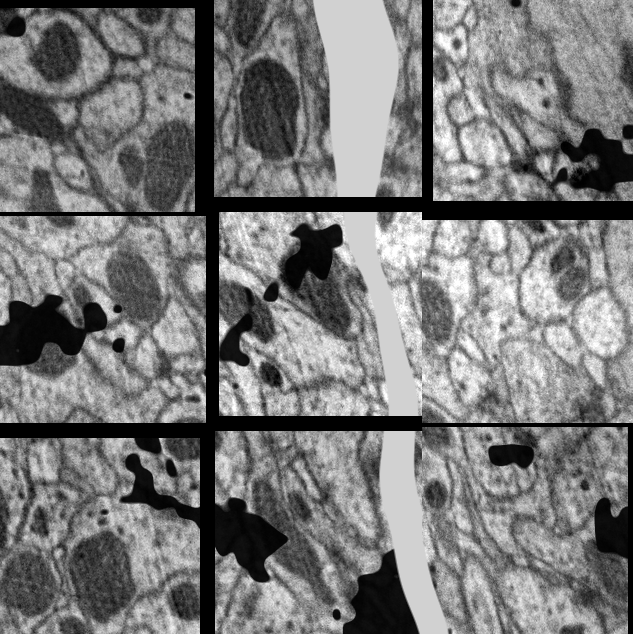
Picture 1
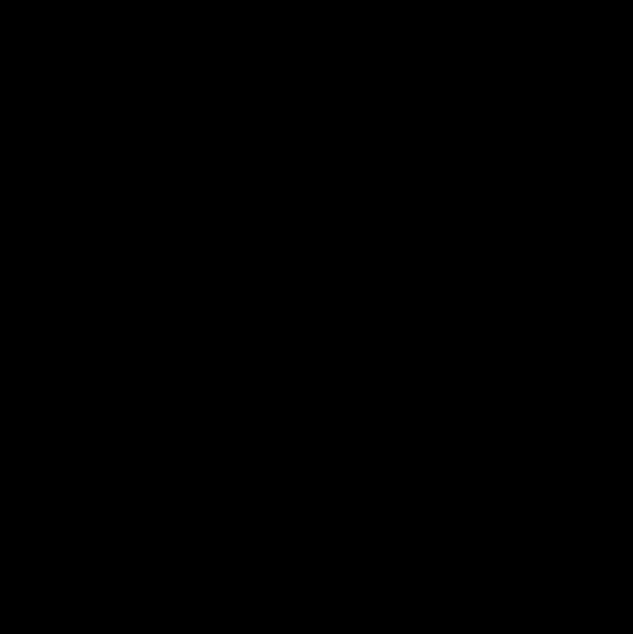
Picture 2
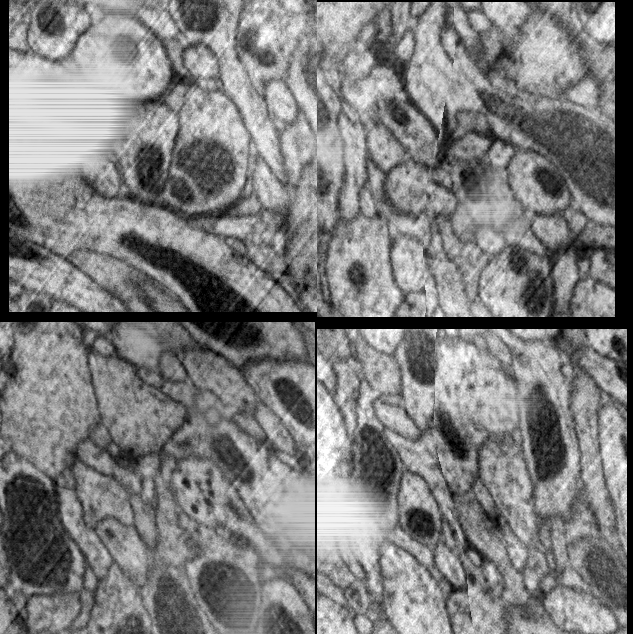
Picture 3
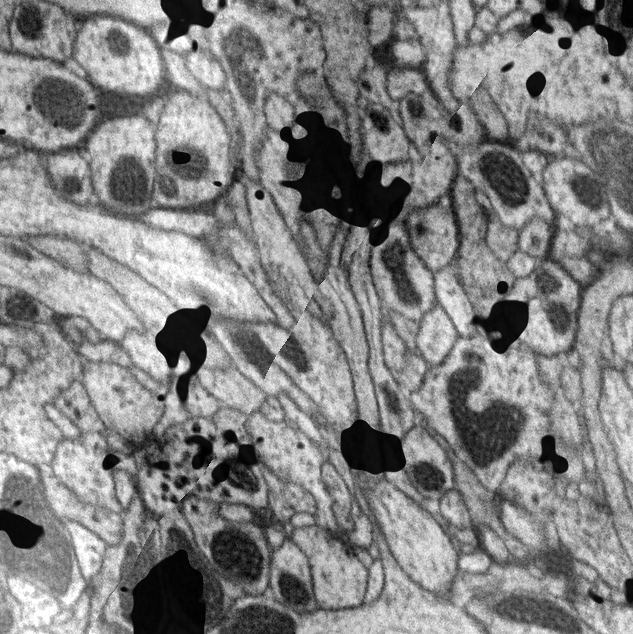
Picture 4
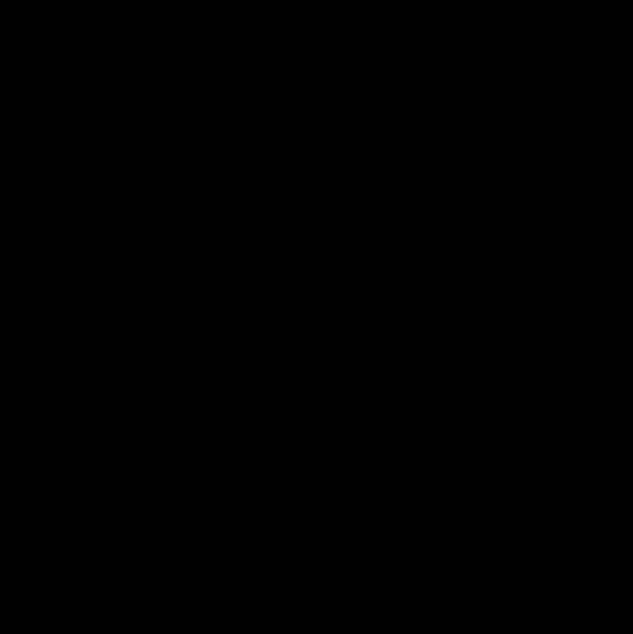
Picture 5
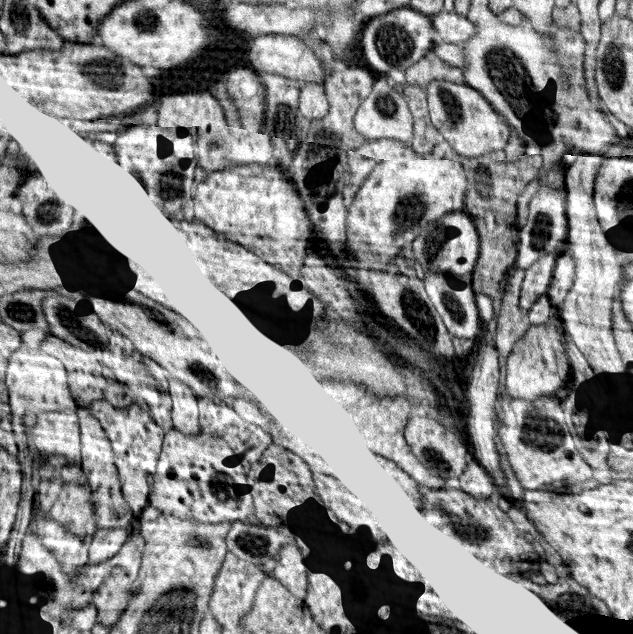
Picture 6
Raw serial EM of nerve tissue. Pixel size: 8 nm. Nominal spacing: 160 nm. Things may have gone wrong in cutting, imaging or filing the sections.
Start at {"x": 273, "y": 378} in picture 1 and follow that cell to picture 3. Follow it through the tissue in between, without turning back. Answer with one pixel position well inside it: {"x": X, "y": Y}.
{"x": 276, "y": 431}

